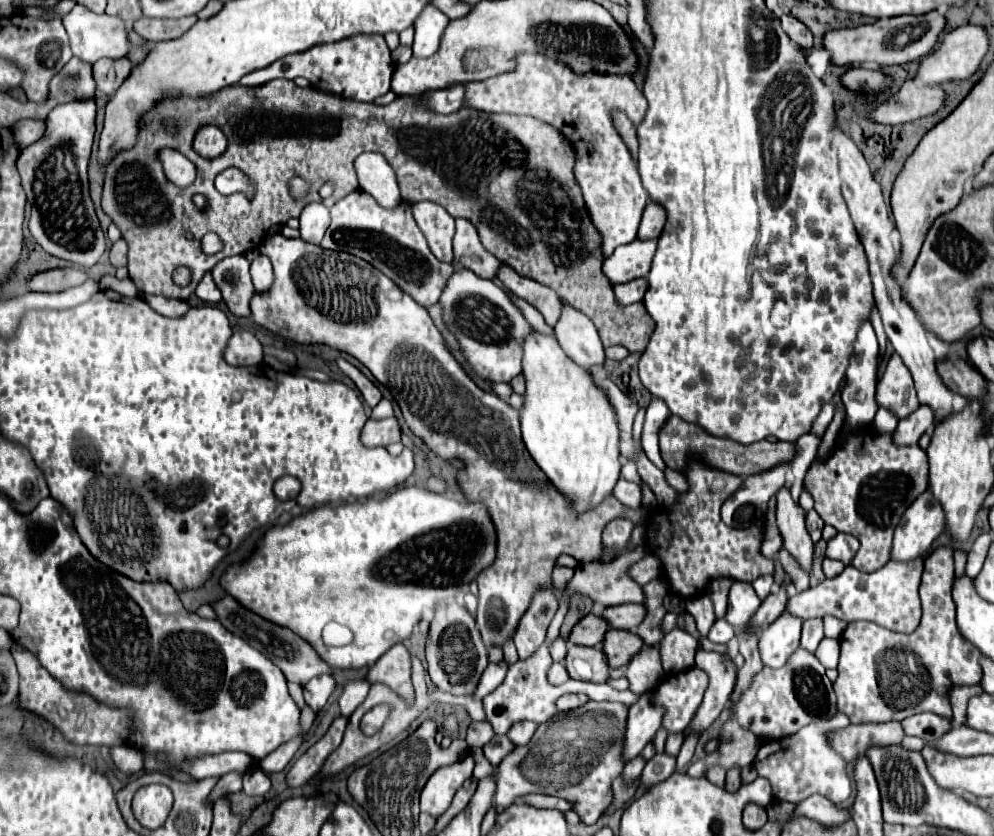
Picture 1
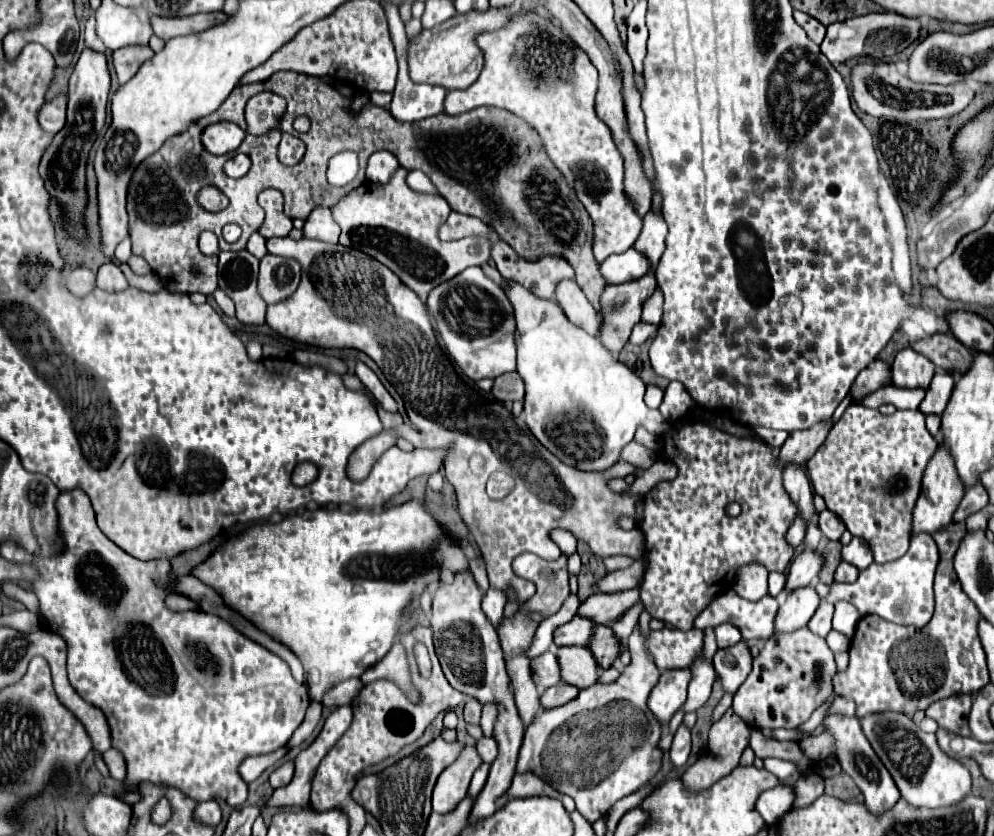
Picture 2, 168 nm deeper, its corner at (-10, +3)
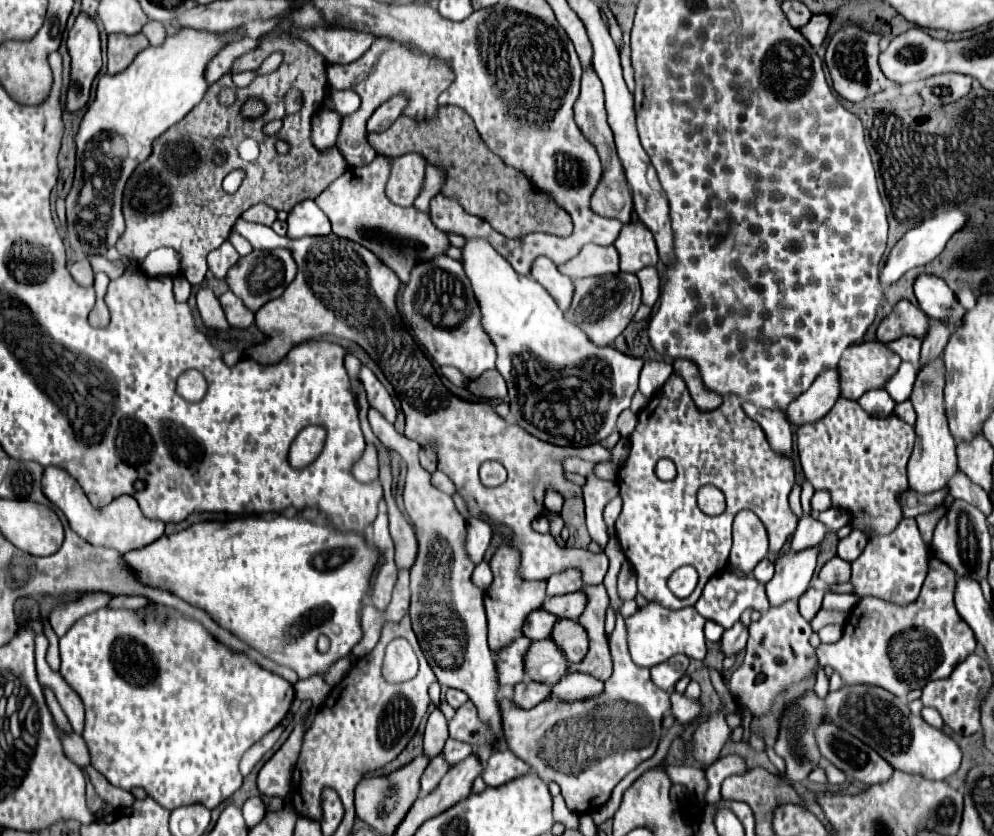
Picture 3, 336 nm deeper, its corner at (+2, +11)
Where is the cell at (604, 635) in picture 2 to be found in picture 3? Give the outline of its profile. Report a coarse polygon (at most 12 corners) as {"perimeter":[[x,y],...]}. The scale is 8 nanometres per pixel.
{"perimeter":[[557,620],[551,638],[569,662],[581,662],[587,632],[573,620]]}

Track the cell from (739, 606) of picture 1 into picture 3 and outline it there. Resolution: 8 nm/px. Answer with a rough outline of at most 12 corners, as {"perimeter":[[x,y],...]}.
{"perimeter":[[749,510],[733,522],[729,564],[751,574],[767,556],[763,522]]}

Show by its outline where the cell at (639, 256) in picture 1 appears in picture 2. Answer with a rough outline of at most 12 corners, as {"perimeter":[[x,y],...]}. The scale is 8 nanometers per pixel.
{"perimeter":[[629,248],[599,264],[607,284],[645,276],[651,264]]}

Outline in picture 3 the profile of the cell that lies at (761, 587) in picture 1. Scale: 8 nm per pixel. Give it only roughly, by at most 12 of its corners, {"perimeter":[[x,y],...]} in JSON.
{"perimeter":[[763,558],[753,576],[759,582],[769,582],[773,578],[773,562]]}

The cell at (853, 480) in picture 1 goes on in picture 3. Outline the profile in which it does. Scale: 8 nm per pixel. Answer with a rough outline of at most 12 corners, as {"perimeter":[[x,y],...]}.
{"perimeter":[[839,398],[797,430],[813,488],[871,536],[903,518],[913,426]]}

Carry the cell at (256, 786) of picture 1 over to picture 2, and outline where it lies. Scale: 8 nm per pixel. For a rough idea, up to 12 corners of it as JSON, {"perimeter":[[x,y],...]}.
{"perimeter":[[285,762],[269,776],[273,788],[287,786],[293,762]]}

